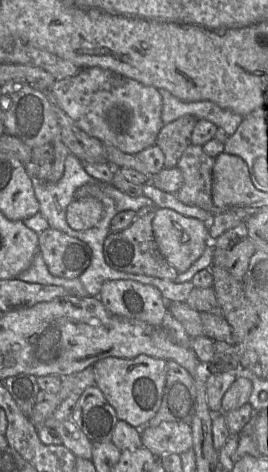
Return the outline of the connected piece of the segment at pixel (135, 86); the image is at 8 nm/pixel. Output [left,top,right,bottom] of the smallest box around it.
[51,67,162,154]

